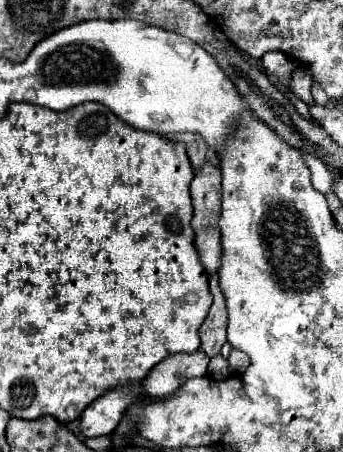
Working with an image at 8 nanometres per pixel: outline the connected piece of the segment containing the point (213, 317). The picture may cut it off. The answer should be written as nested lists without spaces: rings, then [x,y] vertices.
[[[218,274],[209,276],[209,289],[213,296],[212,308],[210,308],[210,314],[206,316],[206,320],[200,328],[200,338],[202,338],[200,350],[208,358],[218,356],[222,344],[226,342],[228,314],[226,314],[226,301],[220,290],[218,279]]]

